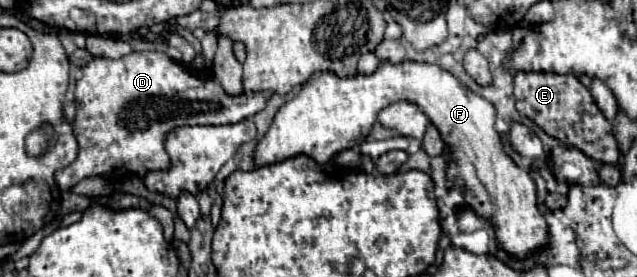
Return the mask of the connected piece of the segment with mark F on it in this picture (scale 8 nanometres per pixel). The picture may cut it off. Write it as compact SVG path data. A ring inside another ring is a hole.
M381 61L371 75L337 77L331 71L311 75L301 91L277 111L269 131L255 149L255 163L269 165L295 155L309 155L317 163L327 163L333 155L349 149L353 141L363 141L377 121L377 113L397 101L415 103L437 127L449 149L447 179L453 189L465 195L467 207L493 225L501 249L515 259L527 259L539 247L547 247L547 223L537 209L535 181L505 153L493 127L495 107L439 65Z

